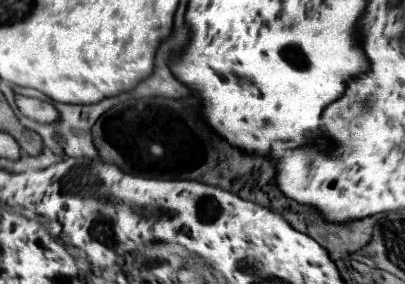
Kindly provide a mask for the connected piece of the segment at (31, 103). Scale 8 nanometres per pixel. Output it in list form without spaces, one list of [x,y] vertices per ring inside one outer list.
[[[16,93],[16,105],[26,117],[36,119],[40,123],[52,123],[58,119],[58,111],[48,101],[40,101],[36,97],[26,97]]]

